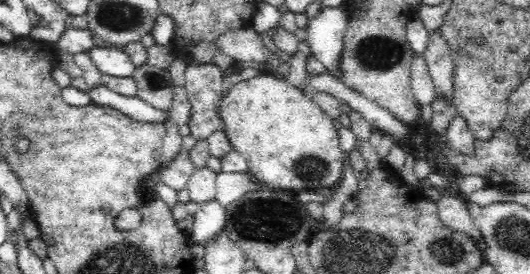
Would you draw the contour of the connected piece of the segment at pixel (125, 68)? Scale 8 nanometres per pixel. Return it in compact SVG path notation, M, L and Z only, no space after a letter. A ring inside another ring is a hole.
M93 45L87 52L91 55L95 67L101 71L101 74L115 78L129 78L136 69L133 61L121 50Z

